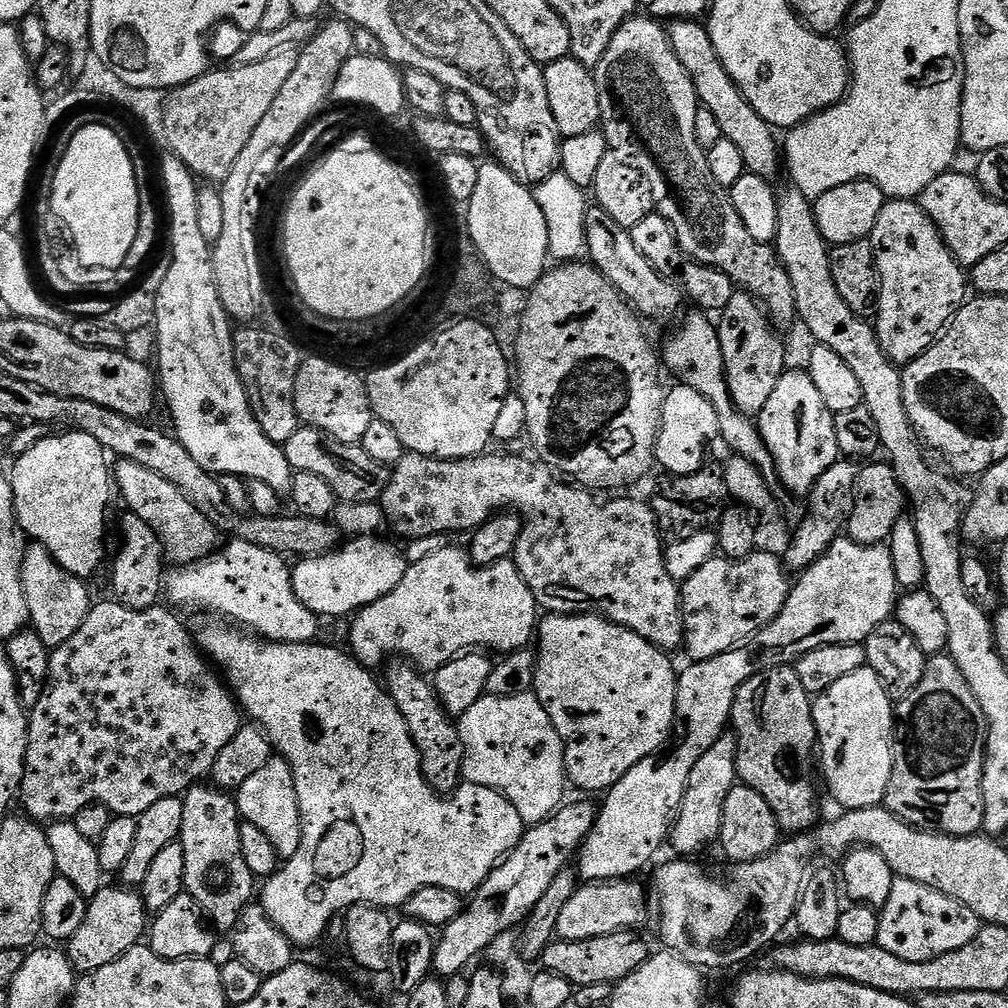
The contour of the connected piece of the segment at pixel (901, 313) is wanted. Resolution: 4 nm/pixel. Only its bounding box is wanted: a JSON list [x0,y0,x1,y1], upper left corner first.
[870,200,970,366]

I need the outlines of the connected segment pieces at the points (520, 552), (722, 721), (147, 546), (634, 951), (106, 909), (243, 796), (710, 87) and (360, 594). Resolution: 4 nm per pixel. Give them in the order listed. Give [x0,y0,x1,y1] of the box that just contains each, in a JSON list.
[[378,451,684,653],[578,538,898,882],[111,514,166,610],[539,931,650,988],[66,886,150,973],[234,758,302,862],[666,19,782,180],[292,535,409,618]]

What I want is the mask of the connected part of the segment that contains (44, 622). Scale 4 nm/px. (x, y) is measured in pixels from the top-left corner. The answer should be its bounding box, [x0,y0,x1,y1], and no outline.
[22,546,93,650]

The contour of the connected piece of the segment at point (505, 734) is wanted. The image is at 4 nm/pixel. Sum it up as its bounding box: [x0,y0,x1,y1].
[458,692,565,825]

